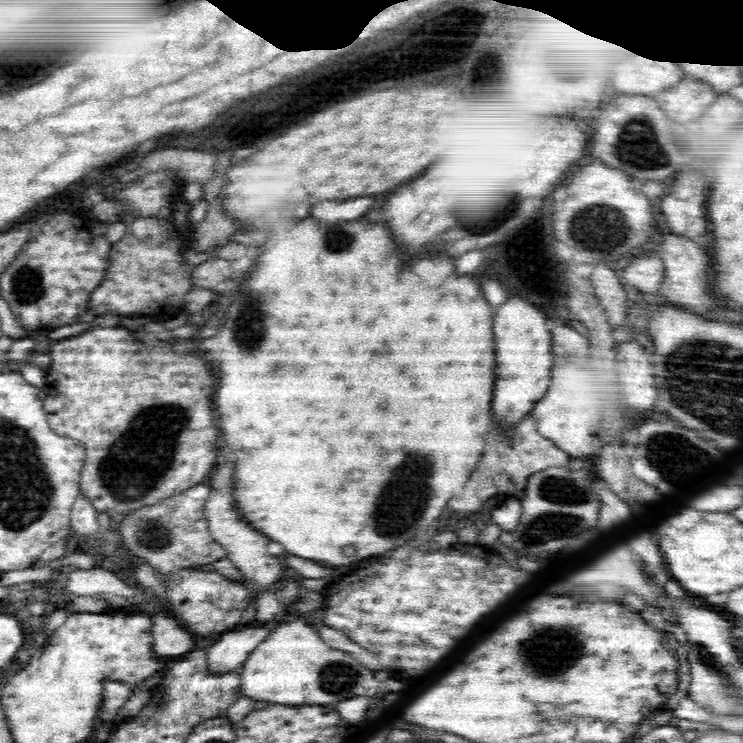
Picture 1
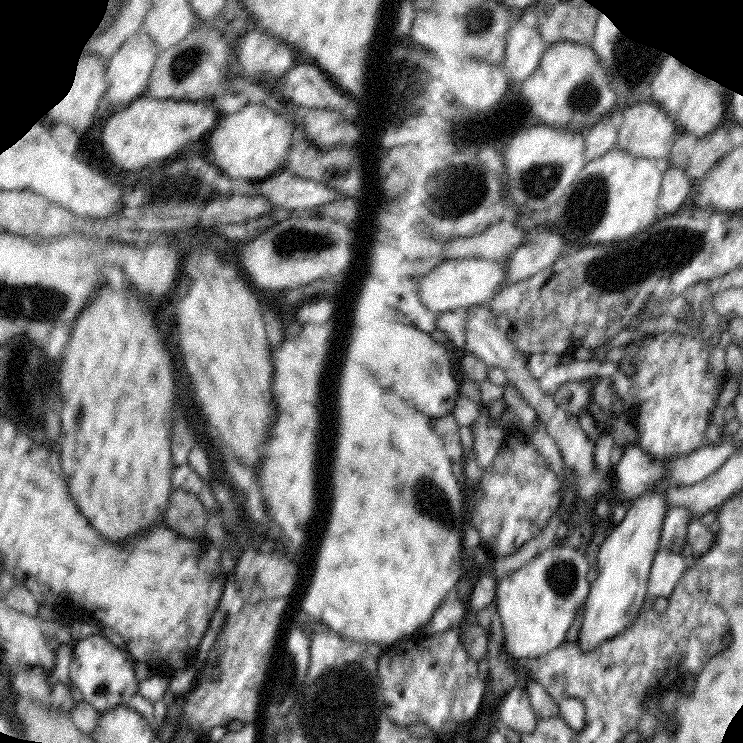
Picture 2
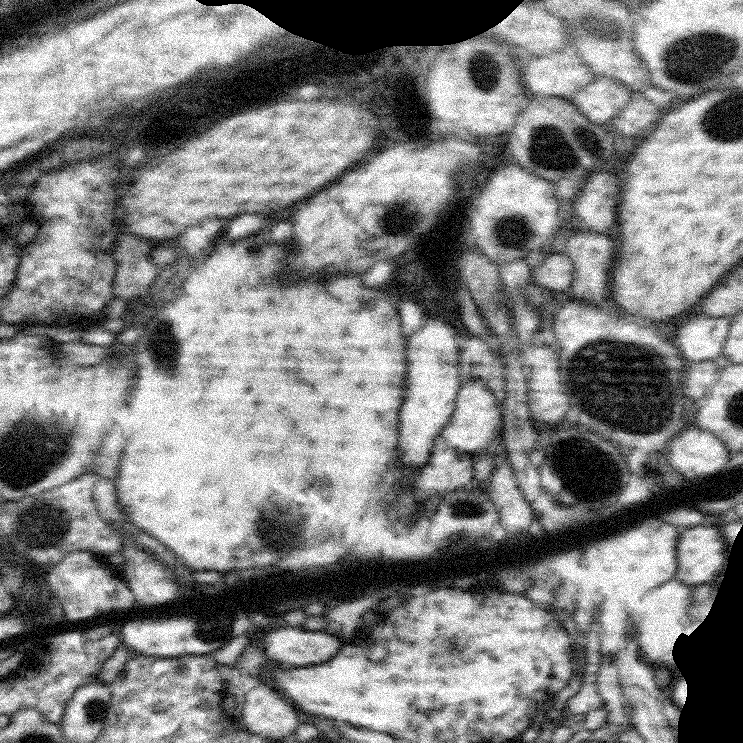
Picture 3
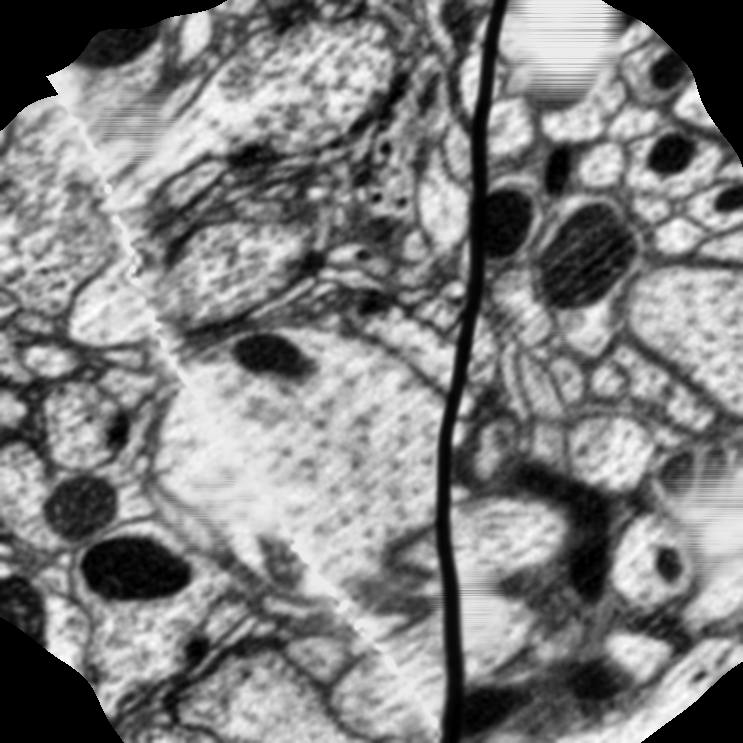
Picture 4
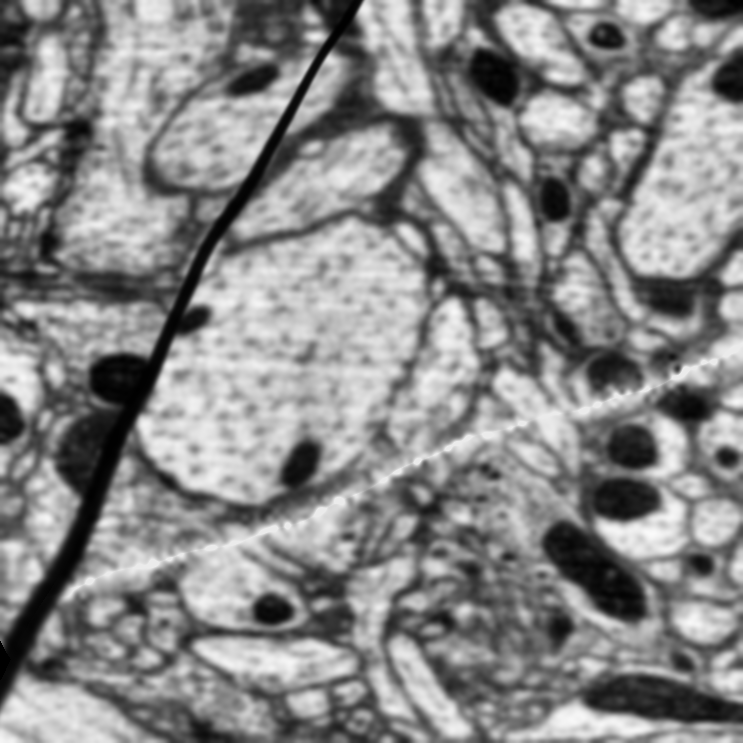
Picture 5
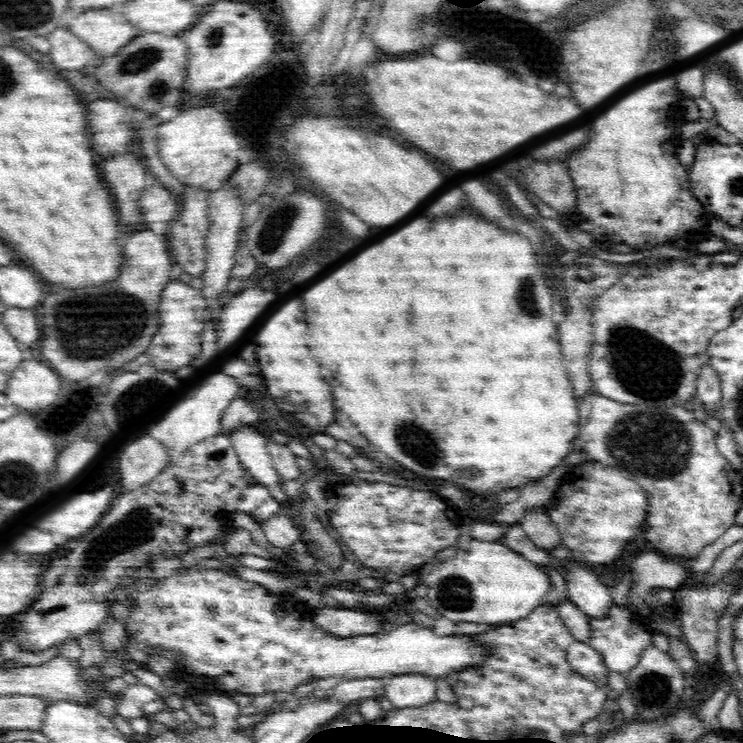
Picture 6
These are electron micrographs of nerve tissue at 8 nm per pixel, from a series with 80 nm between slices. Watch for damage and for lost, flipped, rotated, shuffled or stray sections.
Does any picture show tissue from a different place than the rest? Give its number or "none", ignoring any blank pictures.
none

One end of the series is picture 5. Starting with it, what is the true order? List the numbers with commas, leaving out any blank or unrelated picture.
5, 2, 6, 4, 3, 1

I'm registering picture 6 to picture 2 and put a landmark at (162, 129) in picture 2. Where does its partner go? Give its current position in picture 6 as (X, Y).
(213, 61)

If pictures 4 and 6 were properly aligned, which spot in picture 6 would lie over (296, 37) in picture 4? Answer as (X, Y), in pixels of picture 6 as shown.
(198, 672)

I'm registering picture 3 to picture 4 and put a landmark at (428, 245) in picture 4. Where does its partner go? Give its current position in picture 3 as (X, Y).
(487, 534)

